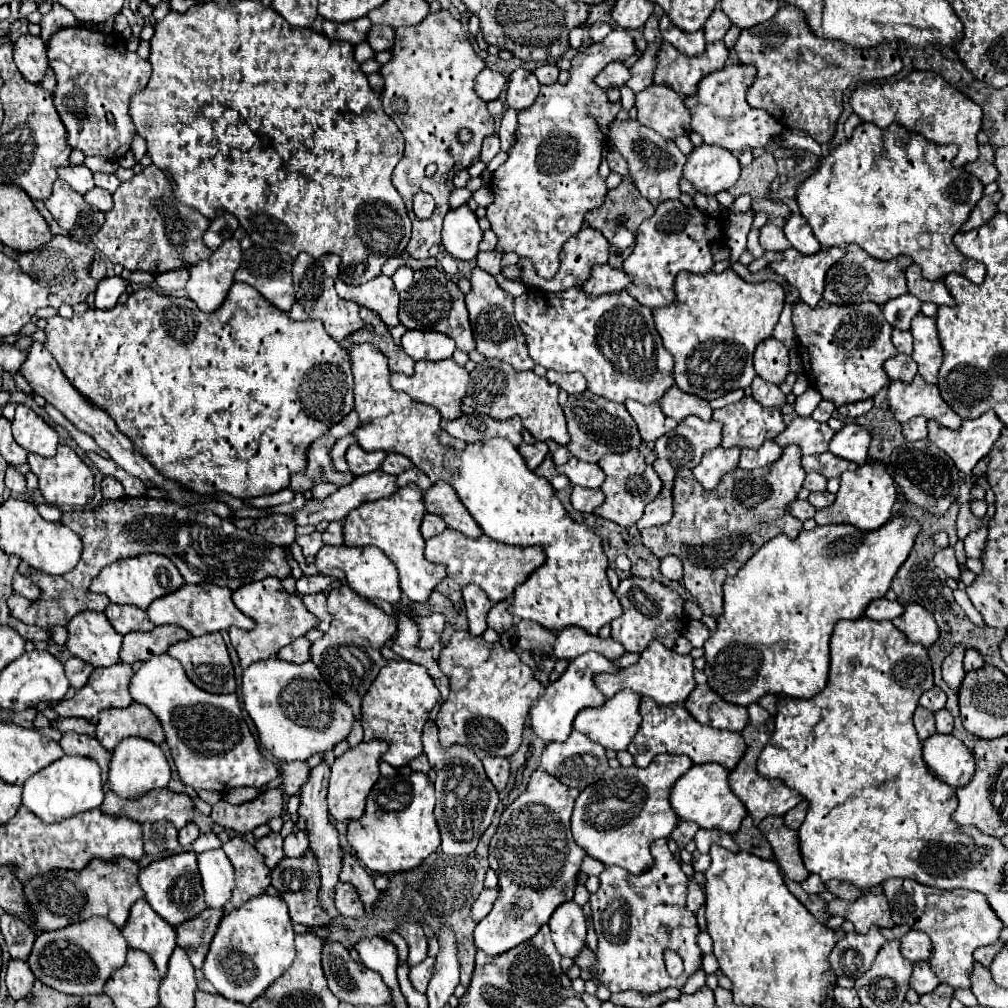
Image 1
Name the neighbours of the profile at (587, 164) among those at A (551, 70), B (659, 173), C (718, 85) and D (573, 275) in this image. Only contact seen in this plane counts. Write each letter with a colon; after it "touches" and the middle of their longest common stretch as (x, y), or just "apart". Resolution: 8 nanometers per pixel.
A: touches (548, 84)
B: touches (608, 128)
C: apart
D: touches (559, 258)

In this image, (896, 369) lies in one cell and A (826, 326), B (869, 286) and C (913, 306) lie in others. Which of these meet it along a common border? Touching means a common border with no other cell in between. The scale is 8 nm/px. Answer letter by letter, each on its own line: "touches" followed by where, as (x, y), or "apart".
A: touches (885, 369)
B: apart
C: apart

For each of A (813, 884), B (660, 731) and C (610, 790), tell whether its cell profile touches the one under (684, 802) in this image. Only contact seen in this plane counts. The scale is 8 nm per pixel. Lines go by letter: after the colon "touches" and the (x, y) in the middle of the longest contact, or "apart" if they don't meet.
A: apart
B: touches (713, 762)
C: touches (672, 788)

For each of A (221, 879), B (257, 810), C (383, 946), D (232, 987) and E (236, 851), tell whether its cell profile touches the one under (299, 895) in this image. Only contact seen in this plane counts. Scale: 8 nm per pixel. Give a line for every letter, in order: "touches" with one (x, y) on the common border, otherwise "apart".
A: apart
B: apart
C: apart
D: touches (286, 907)
E: touches (270, 877)

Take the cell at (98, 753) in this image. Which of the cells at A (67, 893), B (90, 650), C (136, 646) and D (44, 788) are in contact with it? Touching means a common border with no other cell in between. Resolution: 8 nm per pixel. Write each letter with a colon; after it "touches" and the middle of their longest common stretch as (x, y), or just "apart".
A: apart
B: apart
C: apart
D: touches (93, 760)

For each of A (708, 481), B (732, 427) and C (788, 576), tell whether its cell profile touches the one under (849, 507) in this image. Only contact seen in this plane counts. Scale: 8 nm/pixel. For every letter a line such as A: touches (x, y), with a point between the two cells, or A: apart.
A: apart
B: apart
C: touches (855, 525)

